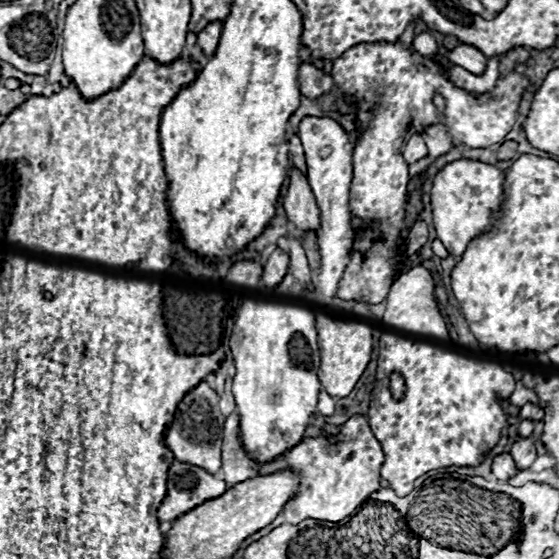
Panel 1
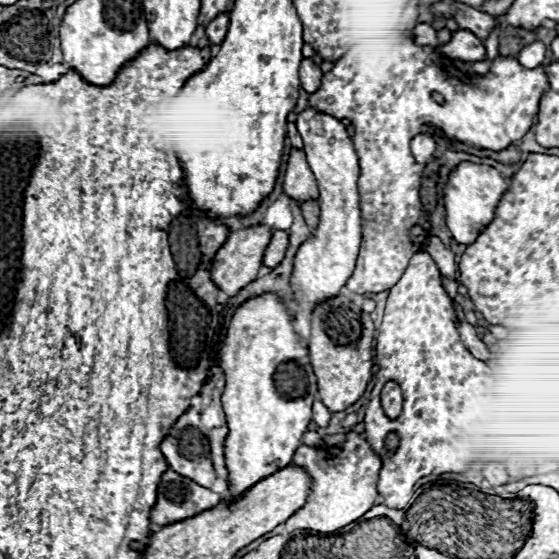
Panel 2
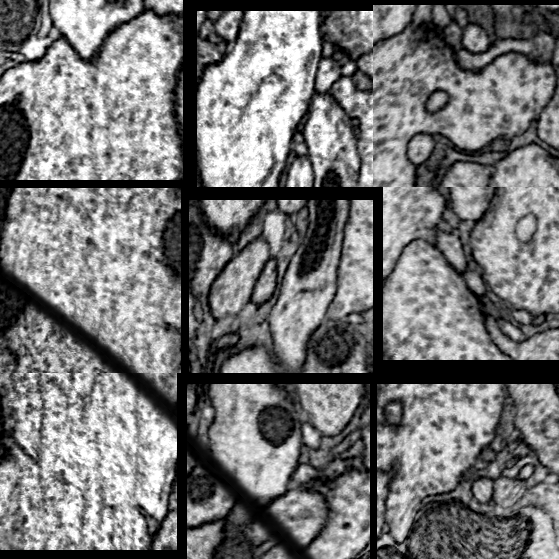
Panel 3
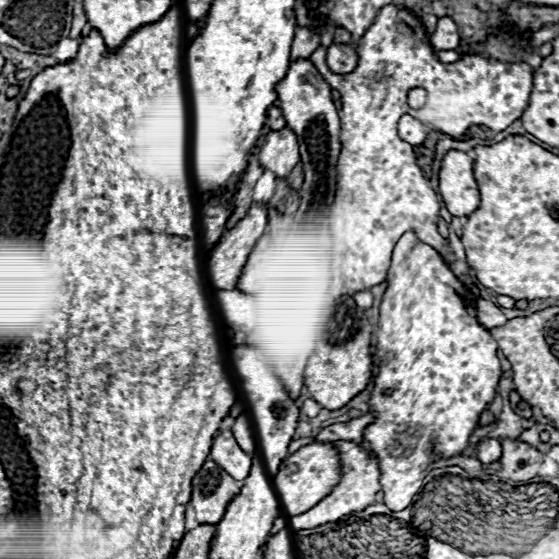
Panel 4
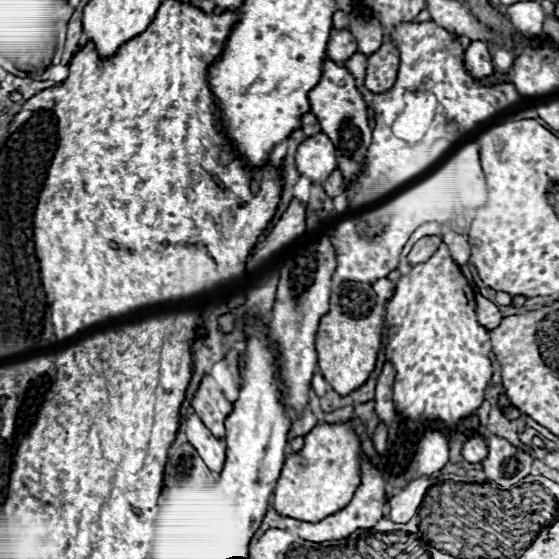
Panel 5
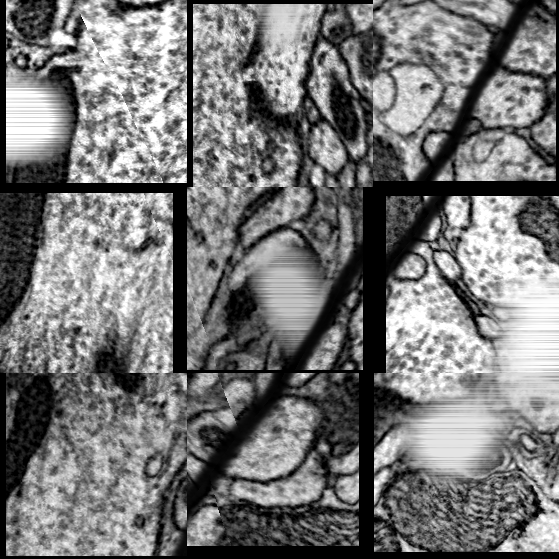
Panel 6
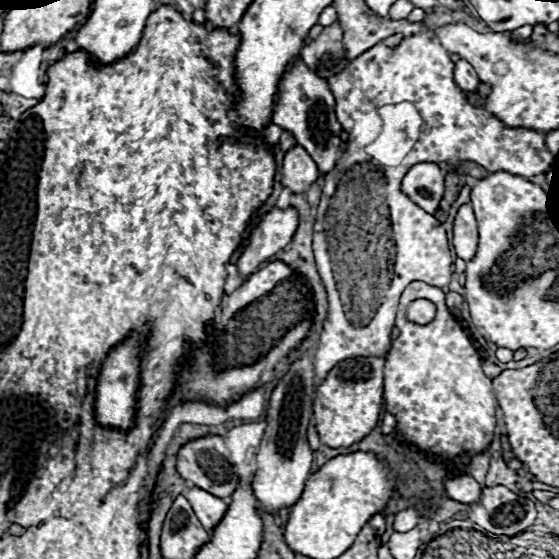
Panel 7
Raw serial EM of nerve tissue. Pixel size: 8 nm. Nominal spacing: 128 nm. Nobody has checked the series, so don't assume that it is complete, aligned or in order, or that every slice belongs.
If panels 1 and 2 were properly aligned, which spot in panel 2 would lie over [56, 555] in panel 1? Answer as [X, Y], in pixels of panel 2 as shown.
[35, 558]

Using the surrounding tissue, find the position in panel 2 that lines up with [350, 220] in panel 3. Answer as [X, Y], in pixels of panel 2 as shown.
[366, 208]

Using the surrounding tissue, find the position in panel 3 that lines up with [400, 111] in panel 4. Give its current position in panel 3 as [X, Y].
[415, 128]

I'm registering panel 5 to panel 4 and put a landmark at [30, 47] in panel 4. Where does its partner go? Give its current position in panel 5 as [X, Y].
[25, 74]

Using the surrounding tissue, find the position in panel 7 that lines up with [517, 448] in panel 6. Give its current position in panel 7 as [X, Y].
[539, 504]

